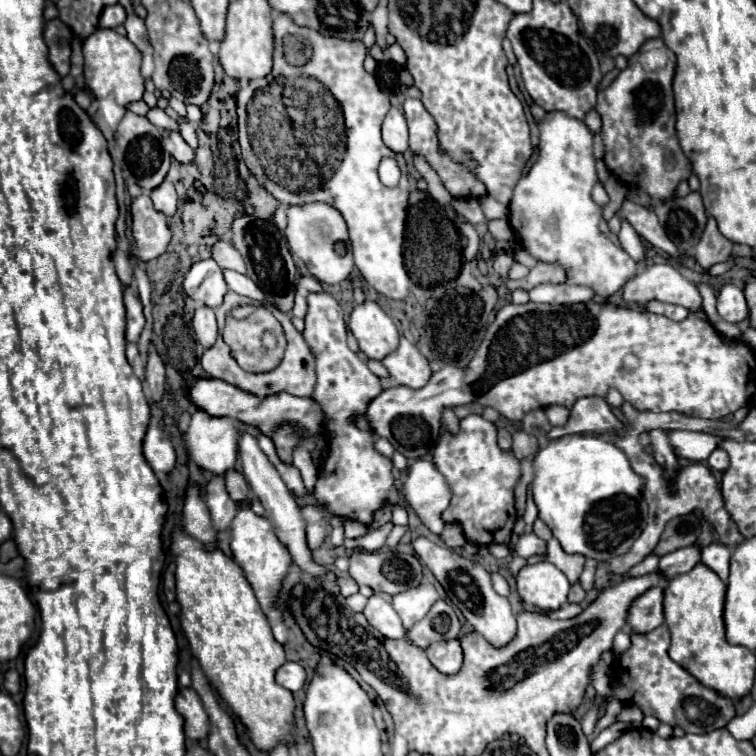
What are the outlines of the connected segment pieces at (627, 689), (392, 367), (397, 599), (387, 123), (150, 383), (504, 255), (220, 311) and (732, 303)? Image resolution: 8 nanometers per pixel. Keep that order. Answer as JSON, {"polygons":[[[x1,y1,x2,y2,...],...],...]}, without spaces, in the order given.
{"polygons":[[[666,624,648,634,632,634,630,638,630,650,618,658,618,666,624,670,618,670,618,682,612,686,612,696,626,704,636,704,646,716,656,716,660,722,680,726,688,734,704,734,724,728,736,716,732,698,702,686,688,670,668,656,670,632]],[[406,338,400,340,400,348,392,352,390,356,386,356,382,364,386,366,386,370,390,372,390,378,396,384,408,386,414,390,422,388,432,376,428,360]],[[420,584,420,588,412,588,408,592,396,594,392,598,392,606,402,618,402,626,408,632,418,620,422,620,430,606,438,600,438,592,430,584]],[[390,108,386,114,382,124,382,140,396,154,404,154,408,150,408,126,398,108]],[[154,346,150,348,150,356,148,356,148,366,146,366,146,386,150,390,150,396,156,404,160,404,162,396,164,396,164,364,158,356,158,352,154,350]],[[498,252,498,254,494,256,494,270,496,270,502,278,508,276,508,270,510,270,512,264,514,264,514,256,512,256,510,252]],[[228,292,224,296,224,302,220,308,216,308,216,318,218,318,218,328,220,328,220,334,222,334,222,328,224,328,224,316,230,312,236,306,243,305,243,297,234,294,234,292]],[[724,284,718,294,718,314,728,322,742,322,748,318,744,290,734,284]]]}

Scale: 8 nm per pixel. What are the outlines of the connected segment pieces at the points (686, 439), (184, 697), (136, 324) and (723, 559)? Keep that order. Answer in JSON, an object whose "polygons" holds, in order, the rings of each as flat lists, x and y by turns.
{"polygons":[[[684,430,668,432,668,438,674,448,674,454,678,458,686,458,692,462,708,460,712,450,718,448,718,442,722,440,718,436,708,436,704,432,684,432]],[[178,688,176,710,184,718,184,732,190,740,204,740,210,732,210,720,194,688]],[[124,286,124,304,126,304,126,340,138,342,140,332,144,328,142,302,132,286]],[[710,544,708,548,702,550,702,562,710,566,724,582,728,580,728,572,730,572,728,570,730,558,732,558,732,552,722,544]]]}

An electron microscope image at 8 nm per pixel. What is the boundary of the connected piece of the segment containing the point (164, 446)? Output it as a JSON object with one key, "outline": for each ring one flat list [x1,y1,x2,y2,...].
{"outline":[[150,426,144,438,144,456,154,472,170,472,176,464,176,452,164,430]]}

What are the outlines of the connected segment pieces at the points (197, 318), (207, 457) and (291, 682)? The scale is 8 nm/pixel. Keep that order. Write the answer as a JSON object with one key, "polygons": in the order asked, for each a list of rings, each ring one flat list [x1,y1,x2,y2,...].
{"polygons":[[[198,304,198,306,196,306,196,312,194,312,192,328,194,328,194,332,196,332,198,342,200,342,204,348,210,348,210,346,216,342,216,336,218,336,214,310,212,310,212,308,204,308,204,304]],[[196,410,186,432,186,448,200,468,220,476,236,464,236,436,238,428,230,418,214,418]],[[286,662,278,672,276,672,276,682,288,688,290,692,296,692,304,688,306,684,306,670,298,662]]]}

